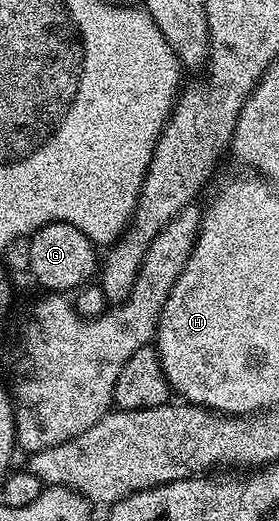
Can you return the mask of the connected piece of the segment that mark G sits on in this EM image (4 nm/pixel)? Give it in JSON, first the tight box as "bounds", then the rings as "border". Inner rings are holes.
{"bounds":[29,222,100,294],"border":[[[48,222],[29,237],[32,246],[29,275],[38,284],[43,284],[50,294],[70,294],[91,283],[100,268],[99,249],[76,226],[68,222]],[[71,291],[71,292],[70,292]]]}

